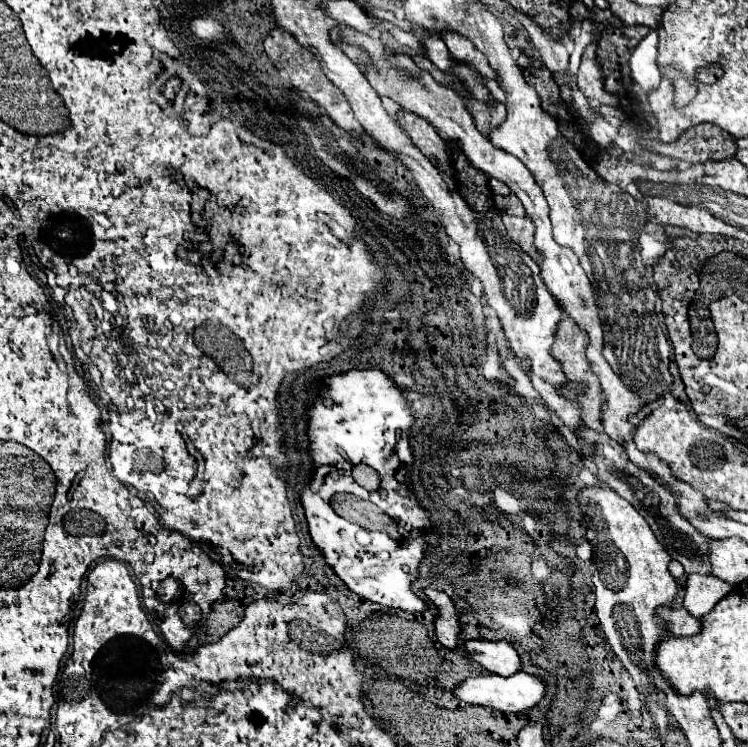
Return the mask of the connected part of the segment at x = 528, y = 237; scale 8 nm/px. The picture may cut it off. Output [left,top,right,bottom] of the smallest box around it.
[504,217,540,261]

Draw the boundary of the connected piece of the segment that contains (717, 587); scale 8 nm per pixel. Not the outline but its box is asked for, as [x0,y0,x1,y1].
[684,573,732,617]

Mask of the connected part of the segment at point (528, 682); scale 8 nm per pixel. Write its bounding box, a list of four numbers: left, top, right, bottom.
[452,671,546,713]

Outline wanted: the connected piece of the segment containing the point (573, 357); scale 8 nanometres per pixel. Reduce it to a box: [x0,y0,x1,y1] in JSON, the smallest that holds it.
[550,315,606,431]

